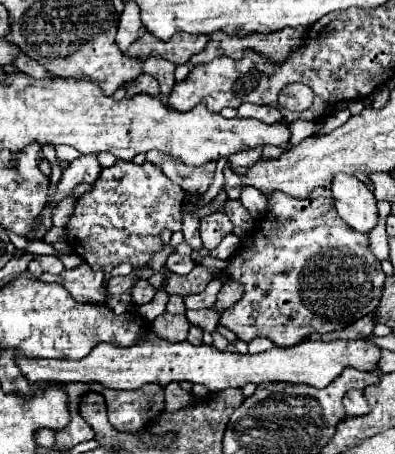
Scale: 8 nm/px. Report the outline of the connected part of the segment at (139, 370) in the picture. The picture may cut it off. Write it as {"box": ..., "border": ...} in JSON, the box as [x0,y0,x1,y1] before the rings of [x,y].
{"box":[17,330,379,392],"border":[[[151,330],[145,338],[139,338],[129,348],[119,348],[113,344],[97,344],[81,360],[29,360],[17,356],[21,372],[31,380],[49,380],[49,382],[101,382],[103,386],[115,390],[135,390],[143,384],[161,384],[169,382],[193,382],[203,384],[211,392],[221,392],[225,388],[243,388],[247,382],[303,382],[315,388],[325,388],[329,382],[341,374],[345,366],[357,370],[375,370],[379,362],[379,348],[365,340],[333,340],[333,342],[299,342],[297,346],[273,346],[271,350],[259,354],[239,354],[239,352],[219,352],[211,344],[193,346],[187,340],[183,342],[165,342],[157,338]]]}

